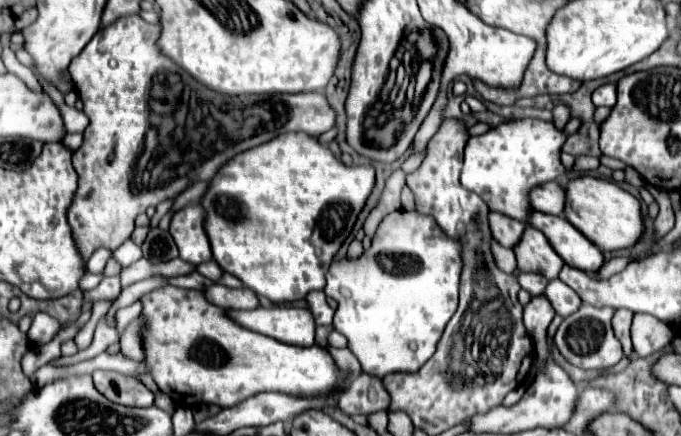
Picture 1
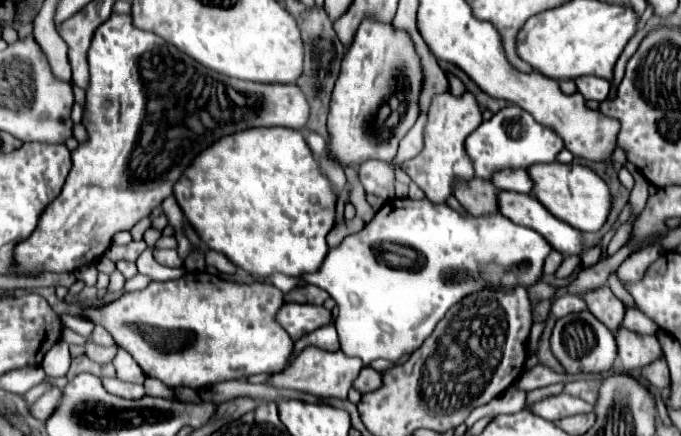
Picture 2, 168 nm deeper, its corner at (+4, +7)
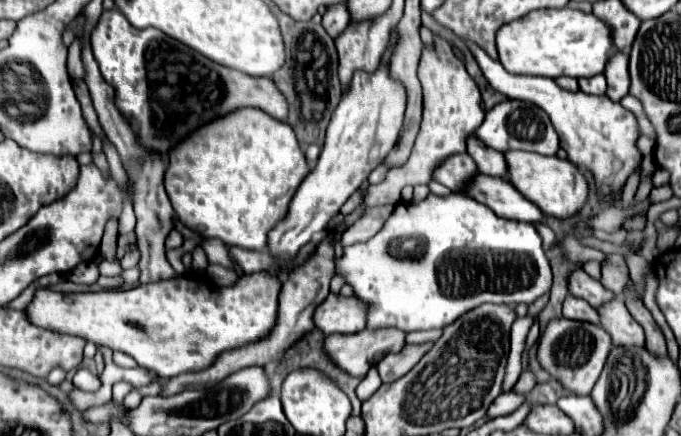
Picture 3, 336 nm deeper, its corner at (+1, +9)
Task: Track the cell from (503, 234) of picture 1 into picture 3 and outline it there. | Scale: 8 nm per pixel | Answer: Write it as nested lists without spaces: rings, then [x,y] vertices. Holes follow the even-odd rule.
[[[453,154],[453,158],[447,158],[437,170],[433,170],[433,180],[445,184],[451,192],[461,192],[475,172],[477,166],[469,154]]]

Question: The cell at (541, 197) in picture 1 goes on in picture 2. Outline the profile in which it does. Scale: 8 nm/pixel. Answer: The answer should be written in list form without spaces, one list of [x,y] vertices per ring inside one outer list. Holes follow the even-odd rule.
[[[526,170],[496,172],[492,178],[492,184],[498,190],[510,190],[510,192],[520,192],[520,194],[532,194],[532,188],[534,188],[534,182]]]

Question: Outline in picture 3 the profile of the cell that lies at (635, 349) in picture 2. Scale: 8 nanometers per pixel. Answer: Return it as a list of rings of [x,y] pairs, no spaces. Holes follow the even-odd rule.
[[[621,298],[613,300],[613,302],[605,302],[605,306],[601,306],[599,318],[601,318],[601,328],[611,336],[615,346],[643,346],[645,344],[645,334],[641,330],[641,326],[633,320],[633,316],[629,314],[625,302]]]

